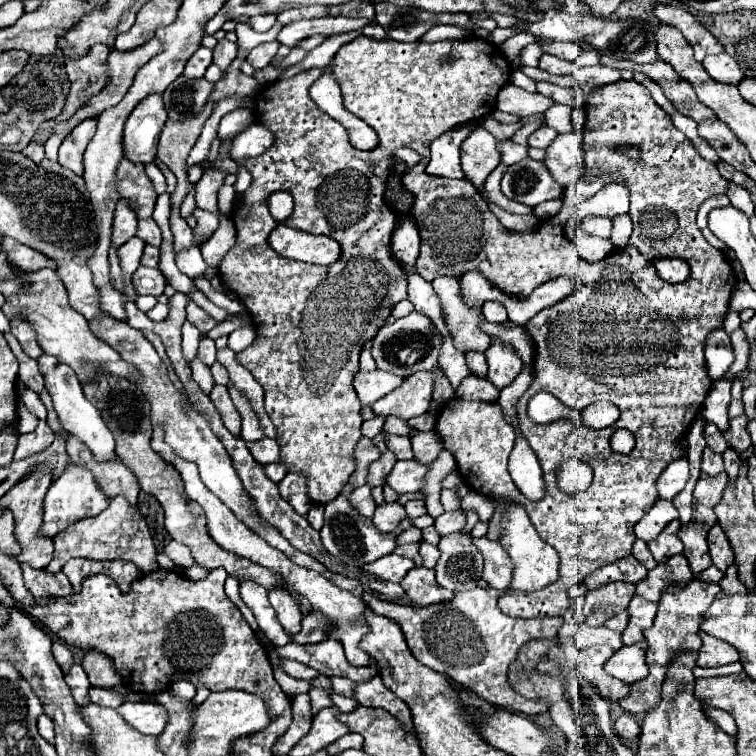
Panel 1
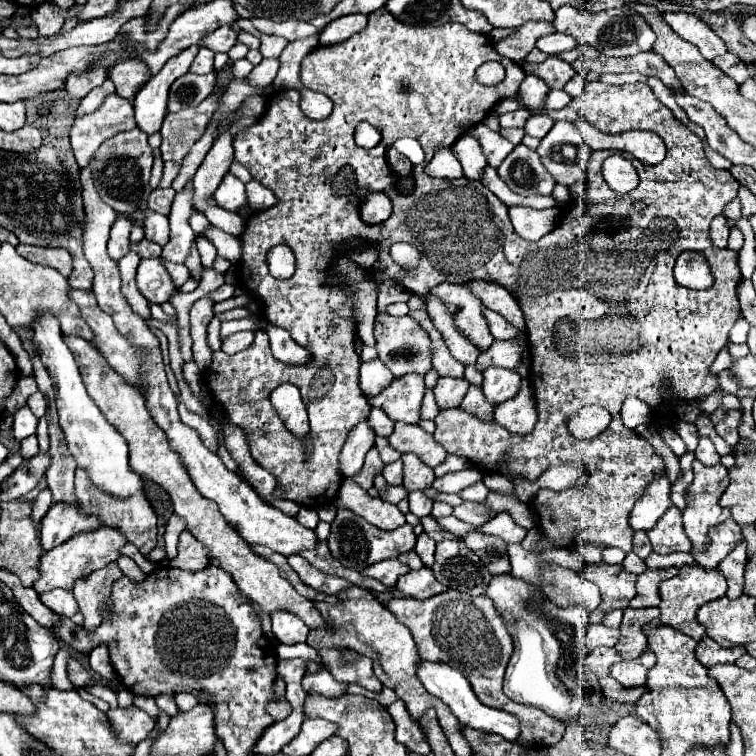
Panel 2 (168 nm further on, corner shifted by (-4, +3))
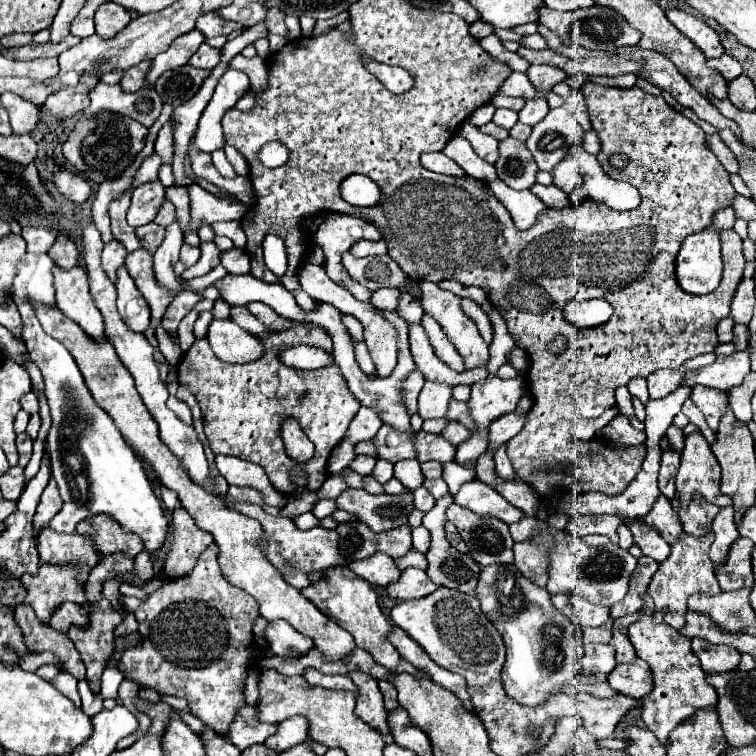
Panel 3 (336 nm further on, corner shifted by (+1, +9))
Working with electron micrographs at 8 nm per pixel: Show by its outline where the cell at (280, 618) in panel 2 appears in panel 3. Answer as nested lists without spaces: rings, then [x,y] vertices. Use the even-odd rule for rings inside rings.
[[[283,619],[279,621],[271,621],[265,629],[265,641],[269,645],[269,651],[275,657],[289,657],[289,659],[297,659],[307,655],[313,649],[313,641],[305,635],[301,635],[299,631],[295,631],[289,623],[285,623]]]

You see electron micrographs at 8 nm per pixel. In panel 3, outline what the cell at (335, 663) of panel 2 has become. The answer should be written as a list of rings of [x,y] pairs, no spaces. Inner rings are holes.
[[[353,671],[349,675],[359,689],[355,715],[361,717],[369,727],[375,727],[381,735],[389,735],[391,731],[387,727],[387,711],[383,707],[383,695],[377,687],[377,681],[369,679],[369,675],[365,675],[363,671]]]

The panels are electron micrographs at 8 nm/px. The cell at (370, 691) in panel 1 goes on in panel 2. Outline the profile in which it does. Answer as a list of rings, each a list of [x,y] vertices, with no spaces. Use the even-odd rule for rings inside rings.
[[[396,699],[392,705],[388,705],[388,711],[390,711],[390,715],[394,717],[394,723],[396,723],[396,741],[406,745],[414,753],[428,755],[430,745],[428,745],[422,729],[418,727],[418,723],[414,723],[410,719],[410,713],[408,713],[404,701]]]

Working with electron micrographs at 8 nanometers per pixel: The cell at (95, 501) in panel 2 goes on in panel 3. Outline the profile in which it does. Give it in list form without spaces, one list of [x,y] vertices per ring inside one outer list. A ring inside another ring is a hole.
[[[95,515],[89,517],[87,521],[81,521],[77,525],[77,533],[93,539],[99,553],[107,553],[107,555],[123,553],[135,559],[143,551],[141,539],[133,533],[121,531],[121,527],[117,527],[117,523],[109,519],[109,515]]]

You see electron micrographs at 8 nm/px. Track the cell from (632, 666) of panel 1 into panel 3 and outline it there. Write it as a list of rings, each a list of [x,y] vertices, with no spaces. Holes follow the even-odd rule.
[[[635,659],[633,663],[623,663],[617,665],[611,675],[609,675],[609,685],[621,693],[621,695],[629,695],[635,699],[645,697],[647,693],[651,693],[653,689],[653,677],[651,677],[651,669],[645,661]]]

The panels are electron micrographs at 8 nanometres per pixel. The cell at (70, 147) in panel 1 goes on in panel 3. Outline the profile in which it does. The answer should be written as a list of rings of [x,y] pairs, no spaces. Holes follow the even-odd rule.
[[[99,81],[91,89],[91,105],[81,115],[93,117],[99,111],[113,111],[133,117],[145,127],[151,127],[159,117],[161,107],[161,97],[153,87],[143,87],[135,93],[125,93],[119,85],[107,85]]]

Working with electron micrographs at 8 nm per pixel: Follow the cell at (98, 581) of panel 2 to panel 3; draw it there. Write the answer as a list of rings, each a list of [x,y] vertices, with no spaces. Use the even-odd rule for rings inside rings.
[[[101,599],[99,605],[87,607],[89,611],[89,627],[87,629],[69,629],[67,637],[73,641],[75,649],[81,653],[81,659],[87,667],[87,683],[89,689],[99,695],[101,675],[111,661],[115,649],[113,631],[123,621],[123,615],[117,613],[107,599]]]

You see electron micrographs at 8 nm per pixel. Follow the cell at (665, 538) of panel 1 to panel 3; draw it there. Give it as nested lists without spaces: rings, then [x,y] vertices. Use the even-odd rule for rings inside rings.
[[[663,495],[655,501],[653,509],[651,509],[643,519],[645,519],[645,523],[649,523],[653,529],[657,529],[659,535],[661,535],[669,545],[673,545],[673,543],[679,539],[679,535],[683,533],[683,531],[681,531],[681,521],[677,519],[677,515],[675,515],[673,509],[671,509],[671,501],[665,499]]]

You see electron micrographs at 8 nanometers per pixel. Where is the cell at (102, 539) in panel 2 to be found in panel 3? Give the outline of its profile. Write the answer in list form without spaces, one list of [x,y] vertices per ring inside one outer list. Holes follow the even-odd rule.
[[[43,563],[37,575],[25,575],[21,579],[27,589],[25,605],[35,611],[39,623],[49,623],[55,609],[67,601],[75,605],[85,603],[85,587],[75,581],[75,575],[75,567],[53,567]]]

